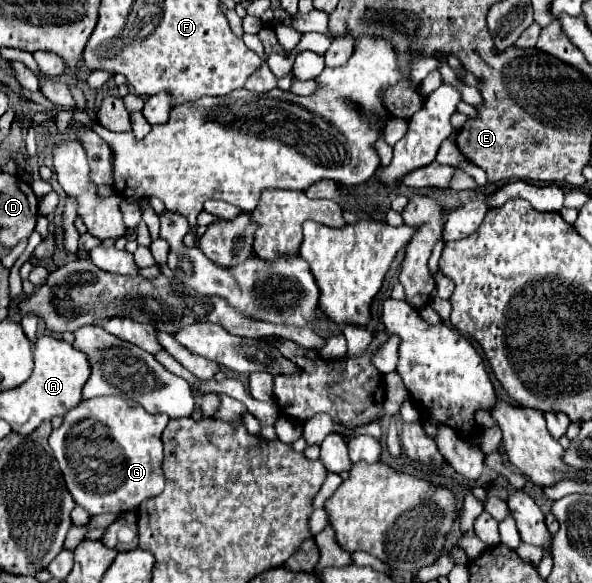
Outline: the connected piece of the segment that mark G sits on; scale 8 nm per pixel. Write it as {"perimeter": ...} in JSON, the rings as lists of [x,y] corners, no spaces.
{"perimeter":[[[108,395],[80,401],[60,429],[50,435],[50,447],[74,501],[90,515],[130,511],[164,489],[162,431],[168,417],[152,415],[136,401]]]}

